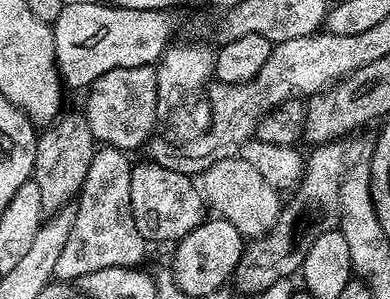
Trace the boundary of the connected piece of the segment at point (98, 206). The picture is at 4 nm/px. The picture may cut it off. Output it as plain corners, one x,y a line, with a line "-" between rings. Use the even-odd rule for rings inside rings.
101,146
90,161
86,181
78,196
74,229
66,237
66,245
54,265
54,276
60,281
79,281
86,273
111,267
140,267
144,259
146,241
134,225
130,209
130,177
133,160
125,152
110,146

